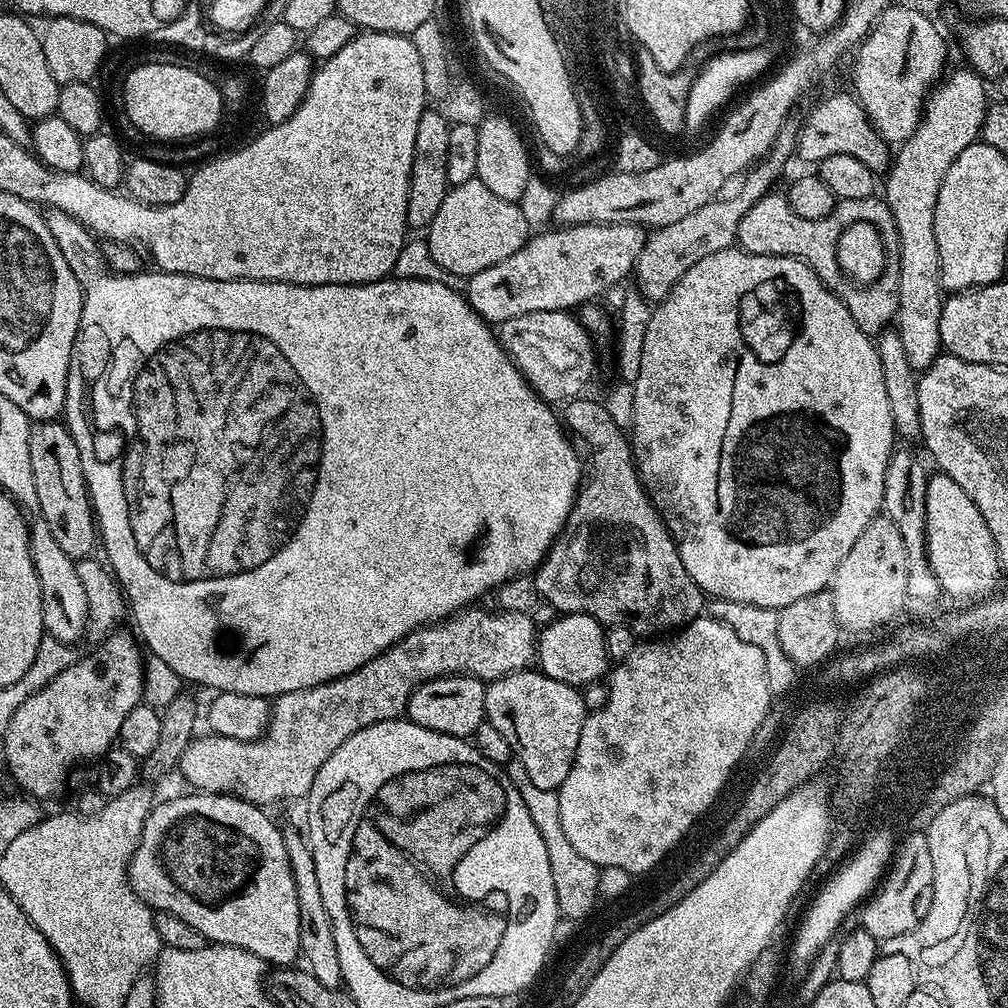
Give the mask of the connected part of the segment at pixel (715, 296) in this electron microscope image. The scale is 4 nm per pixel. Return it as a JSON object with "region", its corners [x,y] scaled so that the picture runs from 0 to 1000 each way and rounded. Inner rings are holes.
{"region":[[[727,244],[720,248],[712,248],[712,252],[704,252],[689,260],[685,268],[681,268],[677,276],[668,283],[663,294],[654,299],[646,307],[646,313],[641,323],[640,338],[637,342],[637,363],[633,370],[633,377],[626,382],[627,387],[627,420],[625,422],[625,439],[627,441],[627,455],[631,458],[631,468],[639,479],[639,486],[647,496],[648,502],[659,515],[659,521],[663,523],[663,529],[671,537],[671,545],[677,554],[677,562],[681,562],[681,569],[688,573],[694,586],[703,592],[712,595],[723,595],[724,597],[740,597],[744,601],[756,601],[757,603],[776,604],[784,601],[784,597],[792,597],[792,593],[800,593],[809,587],[818,586],[824,580],[835,554],[843,550],[847,538],[863,518],[874,511],[877,502],[877,483],[879,482],[879,462],[883,458],[890,439],[889,424],[887,415],[883,411],[883,398],[879,392],[879,375],[875,371],[875,359],[871,355],[871,347],[866,334],[858,331],[843,315],[843,308],[838,304],[836,298],[829,291],[823,289],[815,279],[810,275],[808,268],[797,258],[788,254],[757,254],[740,250],[733,244]]]}

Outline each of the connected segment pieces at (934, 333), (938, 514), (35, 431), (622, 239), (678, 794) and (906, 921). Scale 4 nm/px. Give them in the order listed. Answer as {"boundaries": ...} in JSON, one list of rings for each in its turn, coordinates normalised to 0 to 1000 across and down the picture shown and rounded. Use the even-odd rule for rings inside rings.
{"boundaries":[[[[955,66],[945,71],[943,68],[926,86],[918,102],[913,124],[902,139],[888,148],[875,179],[875,197],[881,202],[887,224],[891,224],[893,237],[891,308],[887,325],[895,335],[899,356],[910,367],[923,364],[935,349],[933,320],[938,291],[933,282],[931,236],[927,236],[931,188],[935,188],[935,177],[938,177],[942,165],[946,165],[946,157],[973,138],[972,126],[976,124],[976,114],[982,102],[980,91],[976,88],[976,76],[965,71],[963,66]]],[[[936,470],[922,471],[919,482],[919,546],[921,547],[921,561],[933,577],[934,588],[945,591],[952,597],[971,597],[989,586],[988,578],[994,574],[990,546],[986,542],[986,530],[982,530],[982,522],[978,522],[978,514],[966,502],[966,498],[946,478],[946,474]]],[[[59,416],[41,417],[30,424],[30,466],[34,466],[34,486],[38,490],[39,515],[46,518],[54,538],[73,557],[88,555],[97,544],[97,521],[87,494],[81,454],[66,424]]],[[[564,222],[550,226],[549,230],[531,231],[510,252],[463,277],[461,294],[476,314],[487,321],[497,321],[532,309],[564,309],[586,301],[628,271],[641,237],[640,227],[633,222]]],[[[695,609],[678,623],[674,624],[670,629],[664,630],[662,633],[643,633],[640,637],[632,637],[629,645],[625,645],[625,649],[621,649],[621,653],[614,656],[606,664],[605,670],[602,672],[601,678],[603,680],[603,691],[601,696],[593,703],[592,706],[583,706],[579,712],[579,719],[577,720],[577,732],[573,732],[573,744],[569,752],[569,760],[565,760],[565,768],[562,768],[562,776],[558,776],[558,780],[552,786],[554,792],[554,804],[558,812],[558,823],[562,827],[562,831],[565,831],[565,839],[569,839],[569,843],[573,843],[573,847],[577,847],[577,851],[585,851],[585,855],[589,855],[594,862],[601,860],[613,859],[614,862],[621,863],[626,867],[633,867],[633,865],[643,865],[687,820],[690,817],[690,813],[709,796],[714,790],[714,785],[718,782],[718,777],[726,770],[726,765],[734,758],[734,753],[737,752],[741,746],[746,742],[746,734],[750,730],[750,726],[754,723],[754,717],[764,709],[767,705],[766,694],[768,688],[764,685],[764,677],[760,673],[760,653],[756,649],[756,645],[752,645],[752,641],[736,637],[736,633],[732,633],[732,629],[728,629],[728,625],[724,625],[724,621],[720,621],[714,615],[708,615],[701,609]]],[[[903,824],[892,834],[871,880],[852,902],[852,920],[858,921],[871,935],[891,931],[891,927],[907,923],[919,911],[926,891],[927,855],[923,851],[923,835],[916,824]]]]}

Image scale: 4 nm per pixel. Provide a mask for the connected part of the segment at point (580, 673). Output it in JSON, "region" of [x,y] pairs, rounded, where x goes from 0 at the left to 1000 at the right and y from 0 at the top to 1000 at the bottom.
{"region":[[[564,607],[551,612],[549,619],[535,624],[532,637],[535,666],[541,667],[554,677],[568,681],[582,681],[598,676],[605,667],[603,642],[599,636],[600,620],[581,609]]]}

